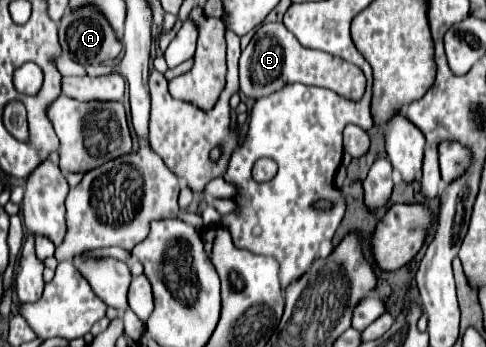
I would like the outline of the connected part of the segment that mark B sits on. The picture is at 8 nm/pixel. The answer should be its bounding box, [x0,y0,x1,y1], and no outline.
[240,24,366,100]

